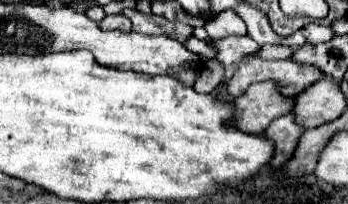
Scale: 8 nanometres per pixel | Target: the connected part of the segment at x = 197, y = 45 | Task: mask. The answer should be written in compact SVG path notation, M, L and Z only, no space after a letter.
M191 36L187 40L185 47L194 53L205 56L208 60L215 58L215 50L195 36Z

